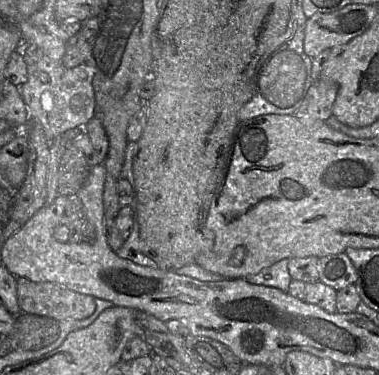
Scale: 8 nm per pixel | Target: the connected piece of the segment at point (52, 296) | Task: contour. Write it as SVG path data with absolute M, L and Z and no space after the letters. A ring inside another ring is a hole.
M26 277L17 279L18 304L23 314L50 317L59 322L88 318L96 309L95 298L92 296L55 283L36 283Z

